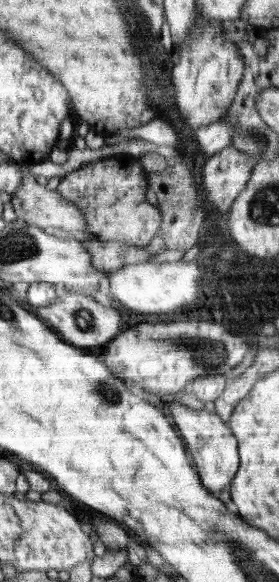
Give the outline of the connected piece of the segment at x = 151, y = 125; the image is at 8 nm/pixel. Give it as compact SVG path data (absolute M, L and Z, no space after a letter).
M154 119L143 127L136 127L134 130L118 130L110 136L106 136L106 146L114 146L122 140L130 140L133 137L142 138L148 143L156 145L156 153L166 158L169 162L180 162L180 153L178 152L178 134L162 119Z

